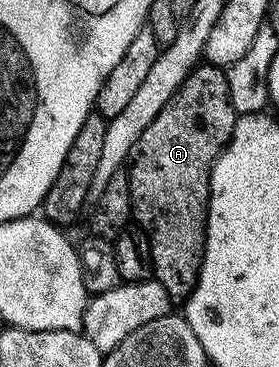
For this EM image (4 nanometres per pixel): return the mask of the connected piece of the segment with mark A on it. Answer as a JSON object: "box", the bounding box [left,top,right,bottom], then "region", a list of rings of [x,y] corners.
{"box":[126,63,238,302],"region":[[[200,63],[184,80],[182,87],[158,111],[154,123],[138,135],[132,155],[126,162],[126,172],[130,183],[132,216],[139,232],[148,236],[152,256],[152,277],[162,287],[166,287],[173,302],[183,302],[194,291],[200,278],[200,268],[204,262],[204,238],[208,236],[208,196],[212,165],[220,157],[220,152],[232,138],[238,114],[230,97],[230,83],[227,72],[219,65]]]}

